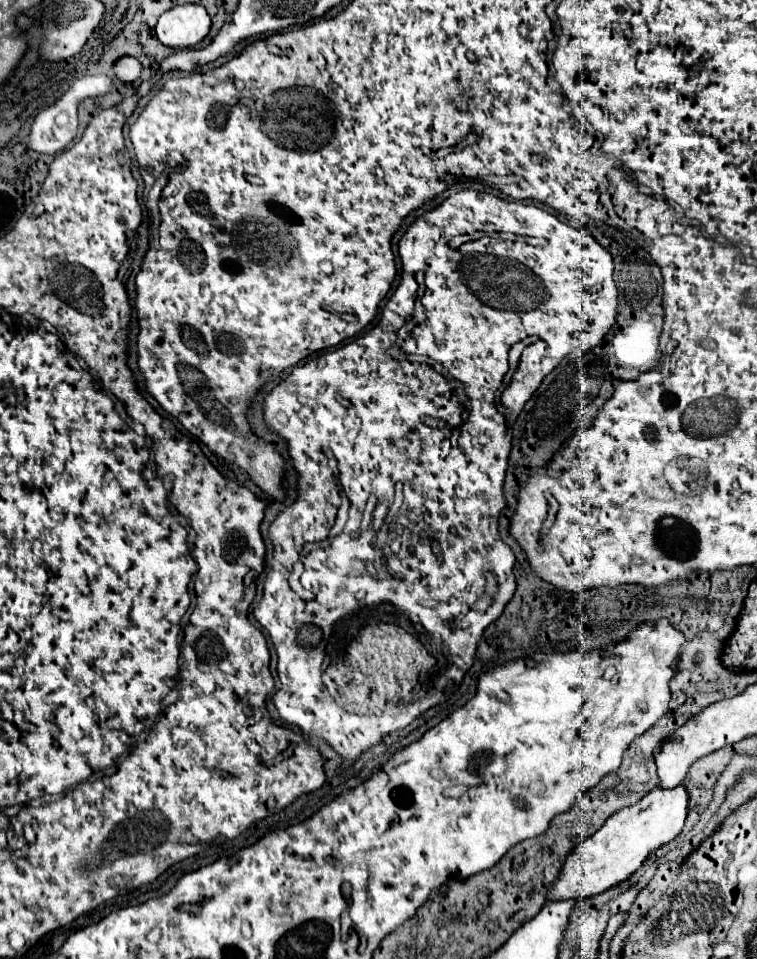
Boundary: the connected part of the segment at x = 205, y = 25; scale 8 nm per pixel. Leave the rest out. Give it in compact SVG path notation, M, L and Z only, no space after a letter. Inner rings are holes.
M180 4L158 18L156 36L170 48L188 48L210 32L210 14L202 4Z

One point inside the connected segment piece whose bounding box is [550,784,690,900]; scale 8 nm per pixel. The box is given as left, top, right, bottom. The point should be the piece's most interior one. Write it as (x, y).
(625, 842)

